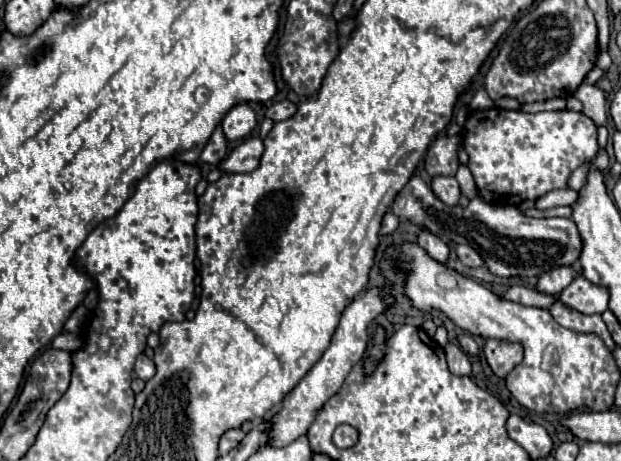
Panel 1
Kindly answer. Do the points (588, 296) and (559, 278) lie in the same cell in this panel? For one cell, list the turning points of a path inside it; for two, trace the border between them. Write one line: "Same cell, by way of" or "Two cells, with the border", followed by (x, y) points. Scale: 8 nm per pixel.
Two cells, with the border (557, 296), (564, 289), (566, 289), (566, 287), (568, 287), (568, 285), (574, 280), (574, 277), (577, 275)

